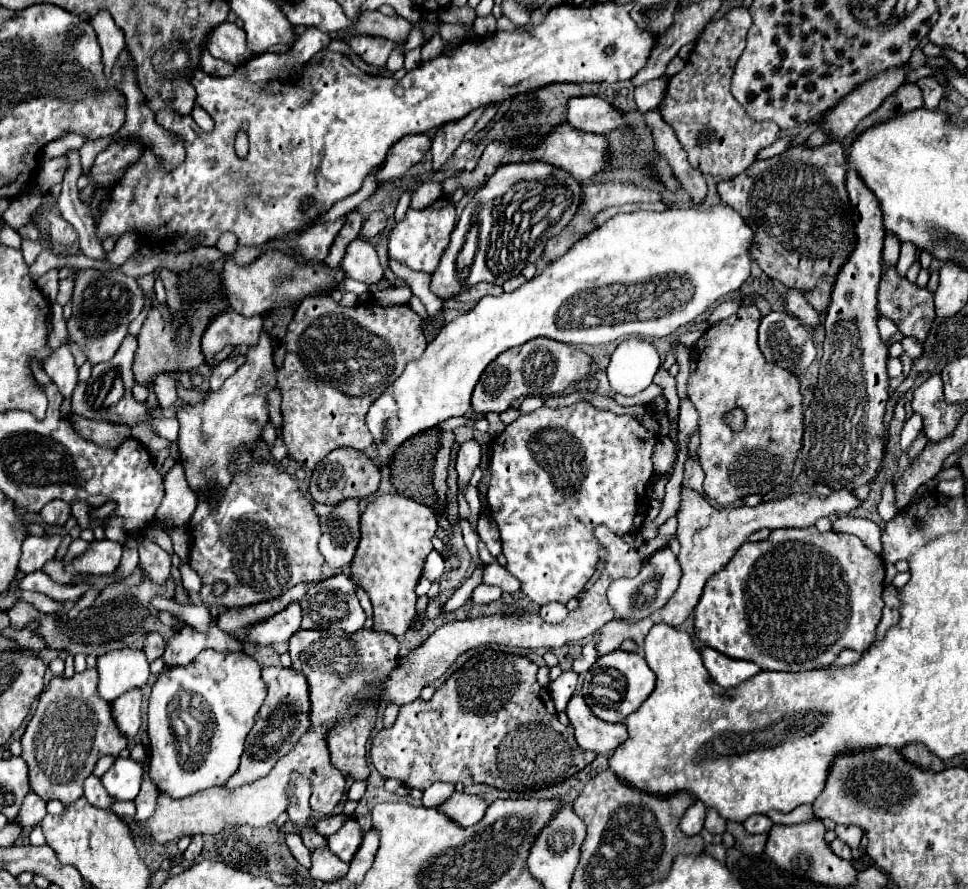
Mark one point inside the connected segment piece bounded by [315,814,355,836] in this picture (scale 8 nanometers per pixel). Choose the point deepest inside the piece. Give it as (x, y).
(329, 826)

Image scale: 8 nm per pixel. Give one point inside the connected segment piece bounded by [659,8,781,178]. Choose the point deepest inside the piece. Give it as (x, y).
(721, 139)

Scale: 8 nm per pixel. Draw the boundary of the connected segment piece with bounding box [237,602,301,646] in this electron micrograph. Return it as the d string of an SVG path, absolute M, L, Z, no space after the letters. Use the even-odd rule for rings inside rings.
M293 602L283 612L269 618L267 622L259 622L251 628L243 628L237 638L245 644L257 642L267 646L267 644L287 642L299 628L301 628L301 606L299 602Z

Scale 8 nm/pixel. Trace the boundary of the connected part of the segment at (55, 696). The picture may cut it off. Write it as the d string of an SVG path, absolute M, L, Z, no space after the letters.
M87 668L73 678L53 678L49 688L39 696L37 710L21 738L21 756L29 766L31 790L45 802L53 798L63 804L75 802L83 796L83 782L93 772L97 760L105 754L117 758L127 748L127 738L115 726L111 704L99 698L97 682L97 670Z

